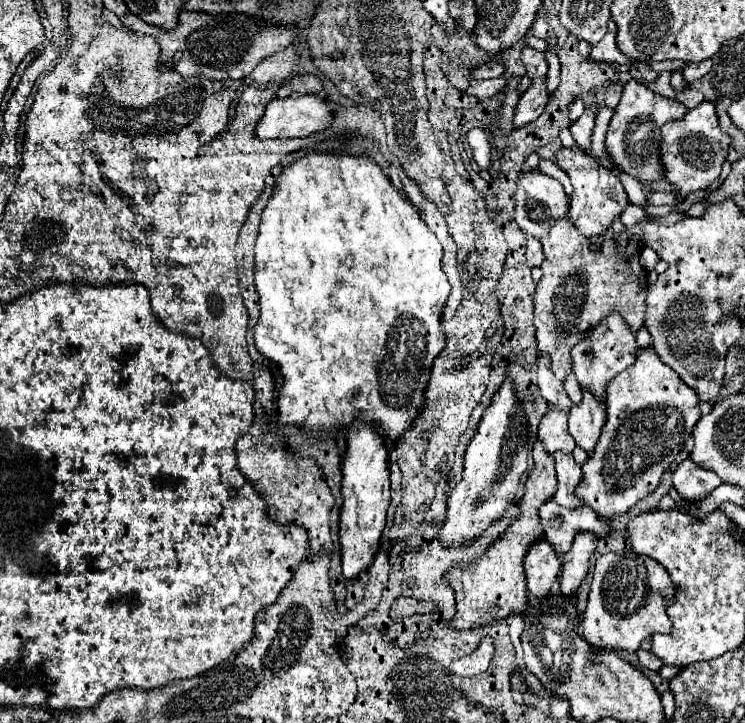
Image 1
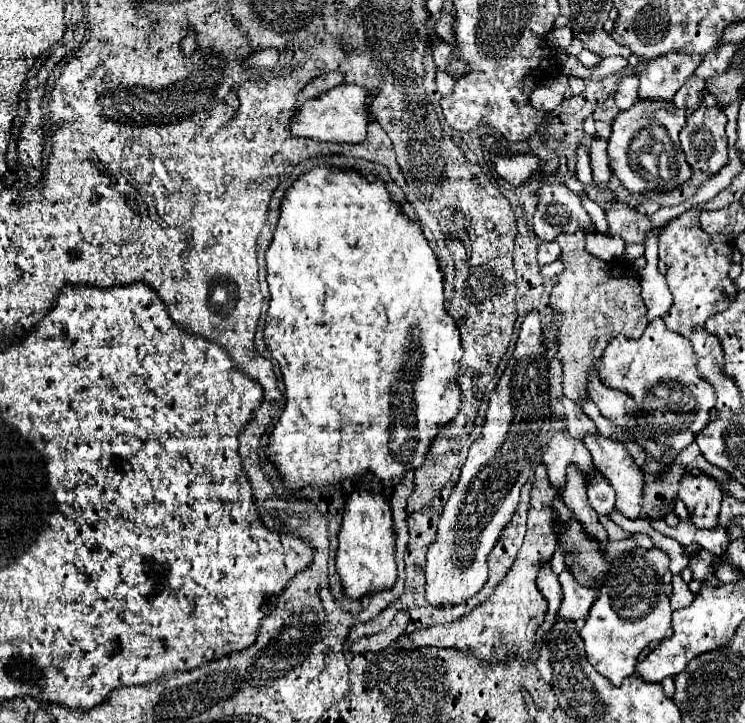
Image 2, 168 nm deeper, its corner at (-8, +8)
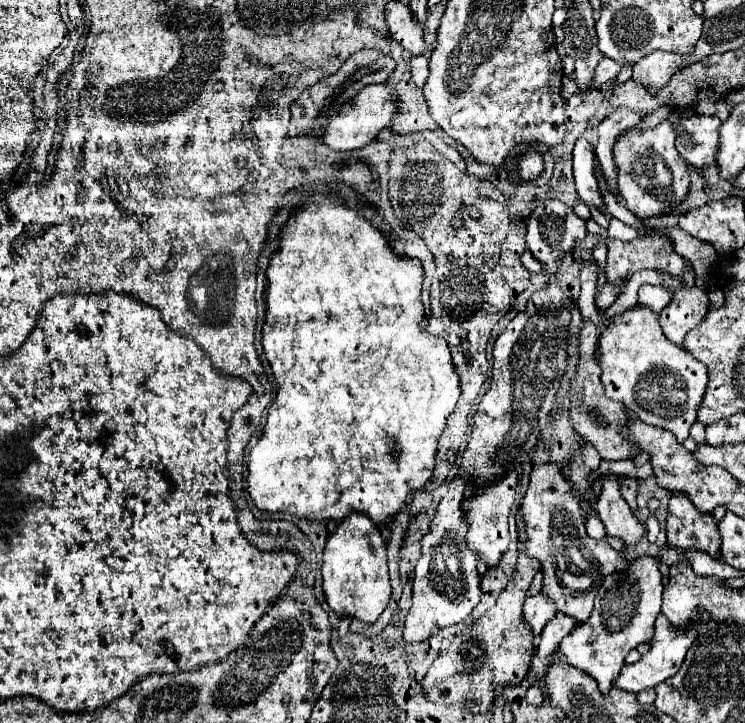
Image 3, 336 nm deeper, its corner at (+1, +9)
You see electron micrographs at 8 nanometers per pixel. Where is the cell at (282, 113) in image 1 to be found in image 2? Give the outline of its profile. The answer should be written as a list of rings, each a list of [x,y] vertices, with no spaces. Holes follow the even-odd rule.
[[[338,85],[318,99],[310,99],[292,117],[292,133],[316,141],[330,143],[362,143],[366,141],[366,131],[370,123],[370,101],[372,95],[364,87]]]

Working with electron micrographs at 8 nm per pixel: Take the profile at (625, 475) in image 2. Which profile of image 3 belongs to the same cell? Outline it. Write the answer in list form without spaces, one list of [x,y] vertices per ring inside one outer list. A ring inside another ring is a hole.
[[[605,476],[601,486],[601,496],[597,500],[597,514],[601,522],[605,524],[605,530],[609,536],[619,536],[625,540],[627,546],[639,542],[643,536],[641,522],[633,516],[629,510],[623,494],[621,494],[621,478]]]

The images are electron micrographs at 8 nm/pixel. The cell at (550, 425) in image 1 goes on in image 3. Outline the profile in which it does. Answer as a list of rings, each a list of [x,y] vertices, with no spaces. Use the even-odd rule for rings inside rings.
[[[545,462],[545,464],[539,464],[531,470],[531,476],[529,476],[529,490],[523,498],[523,504],[521,504],[521,516],[527,524],[527,556],[533,556],[541,562],[541,568],[543,568],[543,592],[547,596],[551,596],[551,600],[555,600],[557,604],[557,610],[561,612],[567,612],[569,616],[575,616],[577,624],[585,622],[587,616],[591,614],[593,610],[593,600],[597,596],[597,590],[603,582],[603,576],[605,574],[611,574],[615,570],[623,570],[627,568],[627,562],[625,558],[613,550],[607,542],[601,542],[601,540],[595,540],[587,534],[585,530],[585,522],[581,518],[581,510],[579,510],[579,498],[581,494],[573,488],[571,480],[559,470],[559,466],[555,462]]]

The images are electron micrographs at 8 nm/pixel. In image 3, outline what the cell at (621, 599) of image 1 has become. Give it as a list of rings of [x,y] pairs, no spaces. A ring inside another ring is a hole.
[[[641,554],[639,558],[629,562],[627,570],[603,578],[591,616],[561,640],[559,652],[567,656],[569,664],[591,674],[591,678],[597,680],[599,690],[607,694],[613,688],[615,678],[619,676],[629,650],[633,650],[641,642],[653,640],[653,624],[661,612],[661,592],[663,586],[659,560],[651,554]]]

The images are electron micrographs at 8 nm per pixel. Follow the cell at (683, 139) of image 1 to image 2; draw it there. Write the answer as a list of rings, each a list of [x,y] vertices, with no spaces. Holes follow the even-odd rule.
[[[700,107],[680,131],[682,151],[694,171],[716,175],[728,163],[726,115],[720,107]]]

